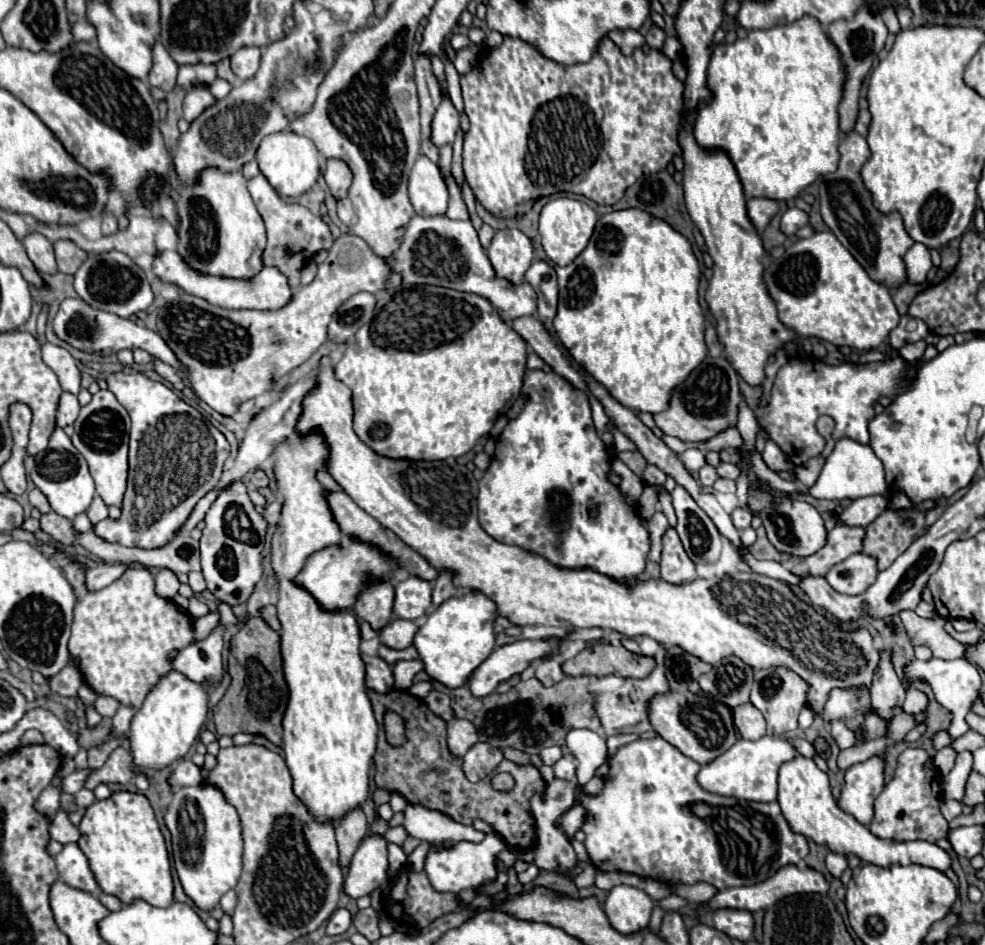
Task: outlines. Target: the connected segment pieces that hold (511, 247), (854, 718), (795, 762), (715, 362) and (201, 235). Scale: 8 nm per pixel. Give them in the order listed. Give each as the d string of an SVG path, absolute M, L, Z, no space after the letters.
M502 229L494 235L488 257L498 273L498 277L506 277L508 281L524 281L524 273L534 259L530 239L518 229Z
M864 687L832 689L822 709L822 719L824 719L824 725L830 725L832 721L844 721L848 729L852 729L858 737L862 737L864 721L868 713L872 713L868 689Z
M800 753L792 761L782 763L778 769L778 803L782 807L784 817L788 819L790 827L796 833L800 833L808 839L814 839L816 843L820 843L828 849L834 849L836 853L858 855L862 861L880 865L880 867L910 865L910 863L934 867L938 871L946 871L950 867L948 853L942 851L934 843L928 843L928 841L898 843L898 841L886 841L886 839L874 837L864 825L854 821L854 817L844 813L842 809L838 809L836 801L832 799L828 775L822 769L818 769L818 765L812 759L804 757Z
M706 357L690 375L686 381L682 381L670 397L670 405L666 411L656 413L654 421L656 425L666 433L674 435L682 441L694 443L708 439L722 431L724 427L734 427L738 417L738 403L740 403L740 387L738 387L738 375L730 361L726 357Z
M206 167L194 185L184 185L176 201L180 215L178 253L202 273L222 273L222 277L252 277L262 269L262 249L266 229L262 217L246 189L242 171L222 171Z

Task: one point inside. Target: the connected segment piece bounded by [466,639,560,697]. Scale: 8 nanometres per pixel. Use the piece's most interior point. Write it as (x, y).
(508, 660)

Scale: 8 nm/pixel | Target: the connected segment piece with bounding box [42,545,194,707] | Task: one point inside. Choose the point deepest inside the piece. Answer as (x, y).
(121, 636)

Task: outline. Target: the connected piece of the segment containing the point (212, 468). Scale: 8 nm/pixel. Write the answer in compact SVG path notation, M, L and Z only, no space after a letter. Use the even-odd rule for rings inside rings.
M118 371L108 375L106 383L132 419L130 455L128 455L130 471L128 471L128 489L124 493L124 503L122 503L122 515L118 519L106 517L98 521L94 525L94 533L108 543L118 543L124 547L158 549L176 537L176 533L182 529L188 515L196 507L196 503L216 487L216 483L222 477L222 465L230 455L230 443L210 421L206 421L194 407L182 401L172 389L168 389L160 381L152 381L142 373Z

